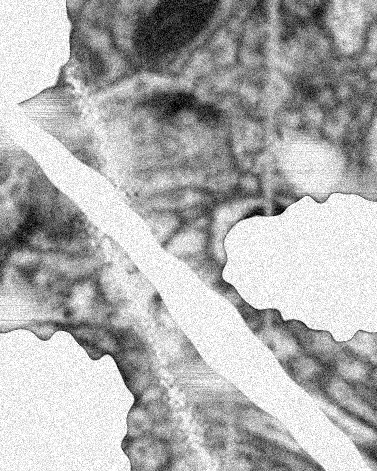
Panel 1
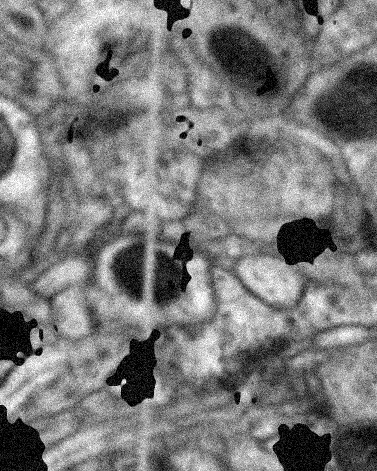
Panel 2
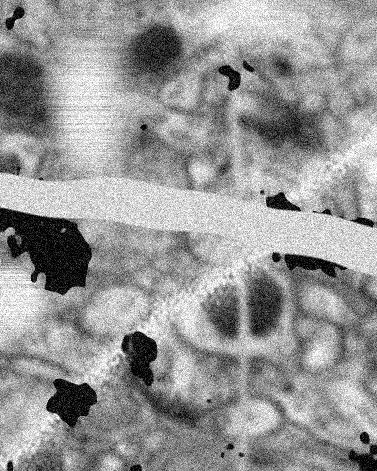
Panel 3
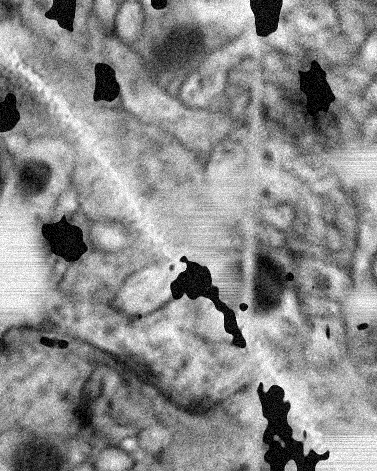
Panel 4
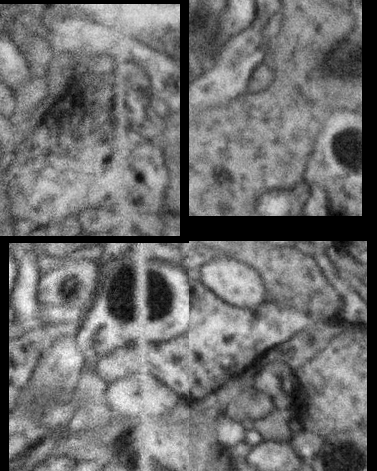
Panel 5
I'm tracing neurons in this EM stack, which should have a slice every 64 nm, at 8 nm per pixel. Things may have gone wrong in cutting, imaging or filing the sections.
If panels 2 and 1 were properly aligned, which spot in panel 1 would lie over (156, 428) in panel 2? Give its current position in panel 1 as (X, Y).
(218, 415)

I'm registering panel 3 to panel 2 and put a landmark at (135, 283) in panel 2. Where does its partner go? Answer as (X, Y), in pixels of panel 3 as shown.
(257, 314)

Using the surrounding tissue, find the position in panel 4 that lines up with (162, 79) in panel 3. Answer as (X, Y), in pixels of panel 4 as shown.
(183, 78)

